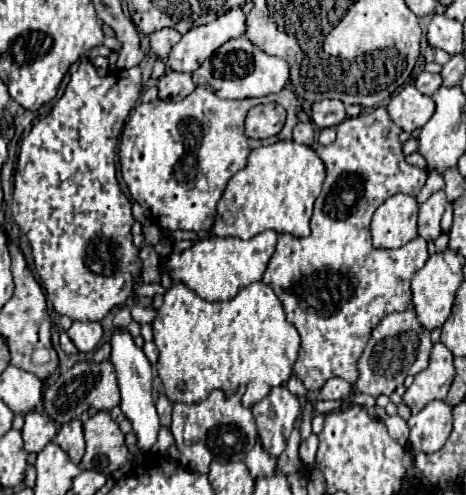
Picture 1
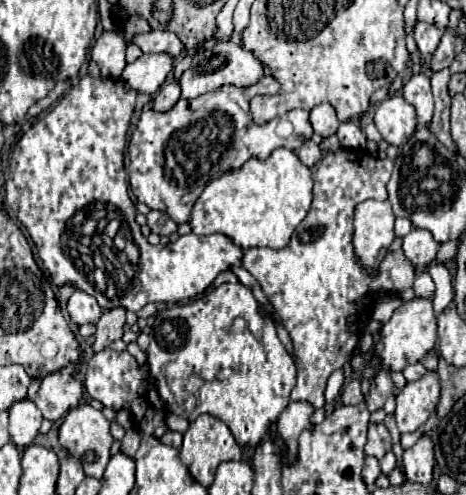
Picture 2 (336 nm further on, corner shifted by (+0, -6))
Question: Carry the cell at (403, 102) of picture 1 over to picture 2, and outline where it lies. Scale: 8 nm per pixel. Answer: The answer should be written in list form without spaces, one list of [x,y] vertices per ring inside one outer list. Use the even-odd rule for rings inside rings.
[[[395,94],[377,106],[375,126],[385,142],[393,146],[403,146],[403,142],[407,142],[415,132],[417,112],[403,96]]]

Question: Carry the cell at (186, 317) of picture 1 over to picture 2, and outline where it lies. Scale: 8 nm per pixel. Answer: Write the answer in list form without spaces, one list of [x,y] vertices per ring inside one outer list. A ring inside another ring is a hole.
[[[235,282],[235,284],[221,284],[219,288],[211,290],[205,298],[197,300],[197,302],[191,302],[191,304],[183,304],[183,306],[173,306],[165,312],[161,312],[153,326],[151,326],[151,334],[149,334],[149,350],[147,350],[147,358],[149,358],[149,374],[157,386],[157,392],[161,396],[161,400],[165,402],[167,410],[177,414],[177,416],[183,416],[187,420],[195,420],[199,414],[213,414],[217,418],[221,418],[229,430],[233,432],[235,440],[241,444],[241,446],[257,446],[269,432],[271,432],[271,424],[277,422],[279,414],[287,408],[289,404],[289,394],[295,386],[295,364],[291,360],[291,356],[287,354],[287,350],[283,348],[279,336],[277,336],[277,330],[275,330],[275,324],[273,320],[259,308],[257,300],[253,298],[251,290],[245,288],[241,282]]]

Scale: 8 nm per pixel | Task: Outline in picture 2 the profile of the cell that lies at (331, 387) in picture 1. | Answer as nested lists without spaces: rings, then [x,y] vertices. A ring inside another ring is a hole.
[[[353,378],[353,380],[345,382],[345,386],[341,388],[341,402],[343,404],[357,404],[361,400],[363,400],[363,394],[361,394],[359,378]]]

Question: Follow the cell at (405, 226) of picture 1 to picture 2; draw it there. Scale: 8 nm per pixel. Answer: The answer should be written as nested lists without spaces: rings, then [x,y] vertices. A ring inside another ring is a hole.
[[[367,200],[355,210],[355,254],[367,268],[377,268],[381,258],[387,254],[393,234],[395,214],[389,200]]]

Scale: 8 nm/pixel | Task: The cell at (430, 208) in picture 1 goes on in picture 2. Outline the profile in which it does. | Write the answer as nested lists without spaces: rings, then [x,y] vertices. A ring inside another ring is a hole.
[[[413,228],[403,238],[403,252],[417,266],[417,270],[427,268],[435,260],[439,246],[441,244],[433,238],[433,234],[423,228]]]

